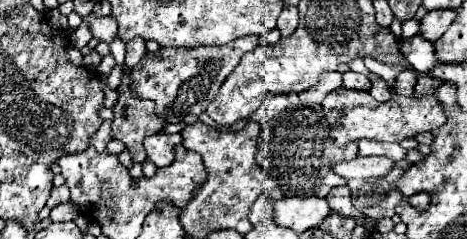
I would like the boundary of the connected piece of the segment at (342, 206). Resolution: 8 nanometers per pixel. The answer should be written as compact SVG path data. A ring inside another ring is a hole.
M332 187L332 191L326 195L326 201L340 215L356 217L356 219L362 217L362 213L358 209L354 209L354 205L350 203L350 191L348 191L348 187Z

